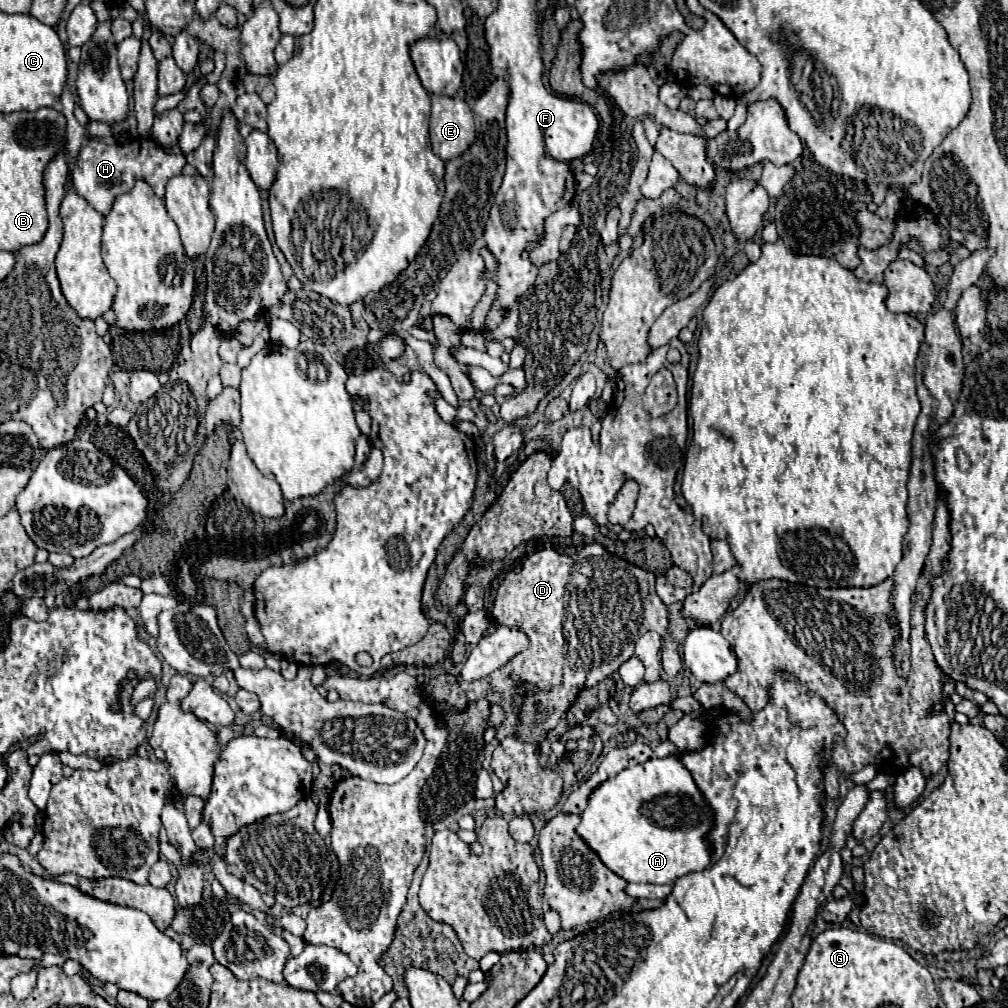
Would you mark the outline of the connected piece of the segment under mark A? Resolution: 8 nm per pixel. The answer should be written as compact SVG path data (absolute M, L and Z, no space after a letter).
M674 755L670 757L654 757L646 763L638 763L620 771L616 777L604 781L588 799L588 807L582 813L582 821L578 825L578 835L598 853L602 863L632 883L674 883L678 877L688 875L692 871L700 871L710 863L712 843L708 841L708 833L714 825L714 813L708 811L708 803L704 795L696 787L688 769L684 769L682 761Z

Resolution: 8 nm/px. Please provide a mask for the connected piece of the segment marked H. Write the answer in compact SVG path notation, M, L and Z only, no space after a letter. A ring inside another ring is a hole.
M92 139L78 155L78 161L72 169L72 181L76 193L82 195L98 213L106 215L108 209L112 207L112 201L128 193L128 189L132 189L132 185L138 179L146 181L158 197L164 197L166 181L174 175L180 175L184 165L186 165L186 157L182 153L178 155L168 153L164 147L160 147L150 139L132 139L122 145L120 143L106 145L102 141Z

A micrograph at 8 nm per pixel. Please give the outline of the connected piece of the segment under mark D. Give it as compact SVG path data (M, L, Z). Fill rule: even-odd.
M592 543L574 557L560 555L550 547L530 553L524 559L520 572L509 571L504 575L496 591L490 615L498 625L516 627L528 635L528 647L510 661L510 679L516 683L516 691L522 691L514 701L518 709L518 733L506 737L494 749L490 763L494 775L498 775L506 783L504 791L500 793L502 797L496 797L496 809L506 815L544 813L560 801L562 777L558 771L540 767L536 747L544 741L548 731L552 731L560 723L562 715L570 709L582 689L594 687L596 683L604 681L634 655L634 645L640 635L650 629L658 631L662 637L664 633L668 633L668 611L654 591L652 573L608 553L602 545Z

